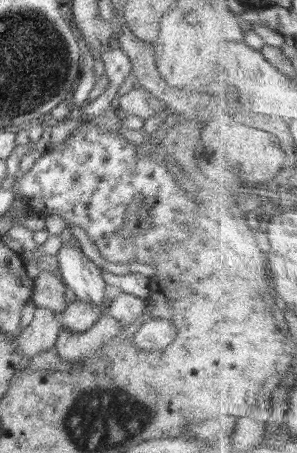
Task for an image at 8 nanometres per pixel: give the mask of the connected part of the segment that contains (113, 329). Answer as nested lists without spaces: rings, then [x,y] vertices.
[[[104,314],[89,329],[84,332],[70,332],[66,328],[61,328],[55,350],[61,360],[70,362],[78,360],[100,350],[104,342],[120,334],[120,324],[116,319]]]

